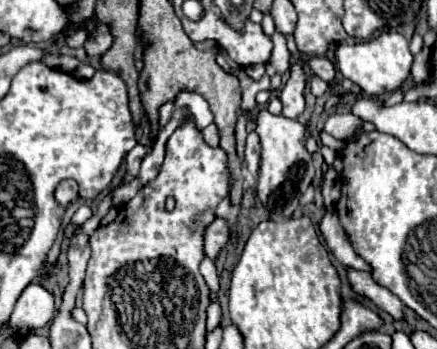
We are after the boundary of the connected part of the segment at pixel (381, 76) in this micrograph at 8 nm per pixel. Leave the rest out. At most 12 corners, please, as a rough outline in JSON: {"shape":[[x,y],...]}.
{"shape":[[398,32],[340,44],[336,68],[372,98],[400,90],[414,56]]}

